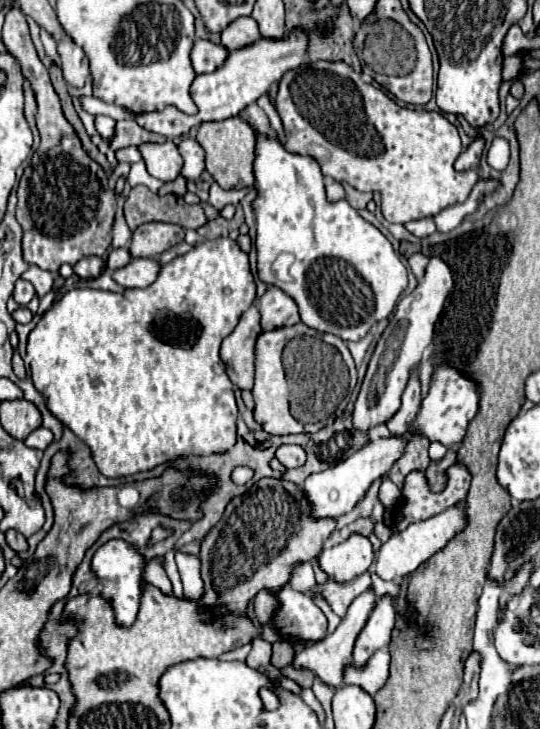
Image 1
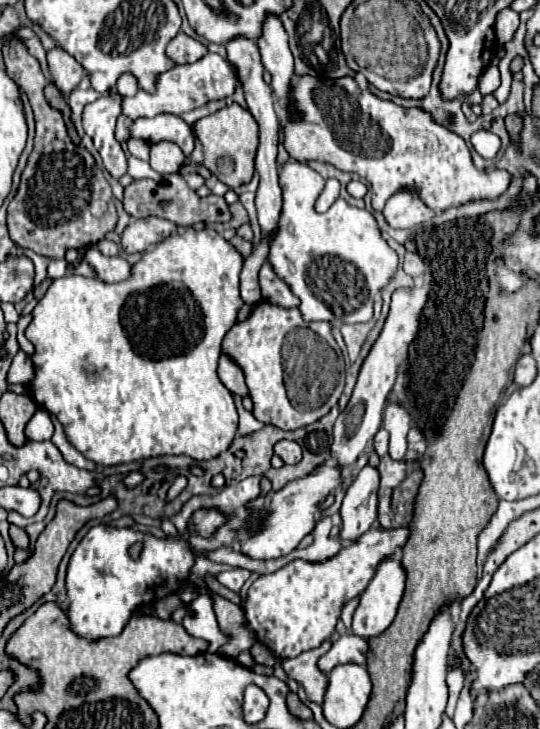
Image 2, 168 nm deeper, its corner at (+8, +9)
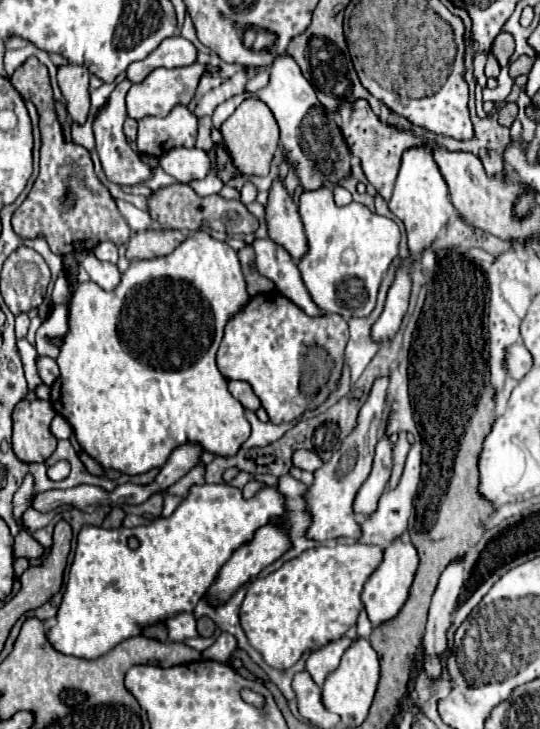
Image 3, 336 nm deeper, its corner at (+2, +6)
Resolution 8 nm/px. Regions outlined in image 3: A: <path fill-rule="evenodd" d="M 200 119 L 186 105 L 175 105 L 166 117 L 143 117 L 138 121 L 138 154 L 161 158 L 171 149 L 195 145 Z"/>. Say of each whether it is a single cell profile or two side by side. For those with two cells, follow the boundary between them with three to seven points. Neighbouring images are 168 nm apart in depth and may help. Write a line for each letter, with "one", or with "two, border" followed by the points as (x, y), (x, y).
A: one

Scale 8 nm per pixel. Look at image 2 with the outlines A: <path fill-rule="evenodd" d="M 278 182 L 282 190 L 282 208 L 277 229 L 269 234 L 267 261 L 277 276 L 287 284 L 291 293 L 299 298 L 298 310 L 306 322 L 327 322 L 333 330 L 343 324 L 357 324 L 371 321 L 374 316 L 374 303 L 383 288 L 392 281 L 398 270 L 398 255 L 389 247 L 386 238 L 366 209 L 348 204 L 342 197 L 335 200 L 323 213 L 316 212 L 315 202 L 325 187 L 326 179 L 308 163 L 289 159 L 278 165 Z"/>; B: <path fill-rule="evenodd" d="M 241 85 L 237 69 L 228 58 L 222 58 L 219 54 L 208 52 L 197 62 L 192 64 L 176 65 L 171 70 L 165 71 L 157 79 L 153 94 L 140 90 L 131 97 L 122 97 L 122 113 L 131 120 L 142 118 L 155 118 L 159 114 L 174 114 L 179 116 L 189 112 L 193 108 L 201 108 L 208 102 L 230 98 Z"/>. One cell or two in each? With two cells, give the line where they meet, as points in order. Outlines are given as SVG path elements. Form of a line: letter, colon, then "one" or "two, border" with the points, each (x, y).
A: one
B: one

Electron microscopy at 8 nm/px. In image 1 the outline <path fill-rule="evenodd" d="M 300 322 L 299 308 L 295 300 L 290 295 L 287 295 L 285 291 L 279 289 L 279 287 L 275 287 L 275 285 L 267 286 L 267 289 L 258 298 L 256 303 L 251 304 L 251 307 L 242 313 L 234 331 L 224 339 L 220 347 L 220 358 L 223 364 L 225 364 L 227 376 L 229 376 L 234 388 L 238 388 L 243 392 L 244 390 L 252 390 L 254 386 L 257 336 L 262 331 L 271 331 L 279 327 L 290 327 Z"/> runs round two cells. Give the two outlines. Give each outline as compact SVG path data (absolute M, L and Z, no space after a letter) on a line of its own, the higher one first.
M275 285L267 286L256 303L260 311L260 325L263 331L290 327L301 322L299 308L295 300Z
M257 303L251 304L239 318L234 331L224 339L220 358L234 388L252 390L254 386L255 345L262 333L261 315Z

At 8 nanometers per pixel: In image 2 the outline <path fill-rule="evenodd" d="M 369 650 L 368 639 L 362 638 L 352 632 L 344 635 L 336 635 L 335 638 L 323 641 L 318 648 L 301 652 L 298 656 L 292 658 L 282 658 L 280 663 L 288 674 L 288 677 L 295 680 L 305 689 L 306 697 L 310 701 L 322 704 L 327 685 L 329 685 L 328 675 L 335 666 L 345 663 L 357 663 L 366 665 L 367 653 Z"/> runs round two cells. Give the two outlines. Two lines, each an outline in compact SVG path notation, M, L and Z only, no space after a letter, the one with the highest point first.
M351 631L344 635L336 635L330 650L318 658L318 669L329 675L335 666L345 663L366 665L368 650L368 639L352 634Z
M334 638L325 640L318 648L306 650L292 658L282 658L280 661L288 677L305 689L307 699L319 704L324 700L329 680L328 675L318 669L318 658L330 650L333 642Z

